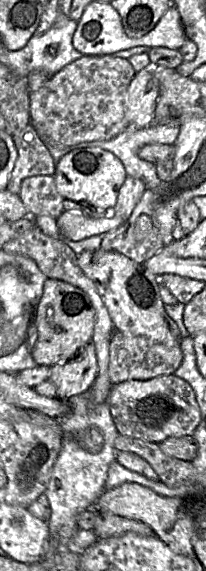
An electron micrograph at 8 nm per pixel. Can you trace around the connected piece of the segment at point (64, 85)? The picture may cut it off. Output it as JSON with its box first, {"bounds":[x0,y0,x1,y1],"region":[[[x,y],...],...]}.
{"bounds":[30,55,136,147],"region":[[[83,55],[50,77],[38,91],[30,92],[30,125],[45,146],[67,147],[82,142],[112,139],[129,126],[125,119],[125,97],[135,75],[136,71],[126,58]]]}

